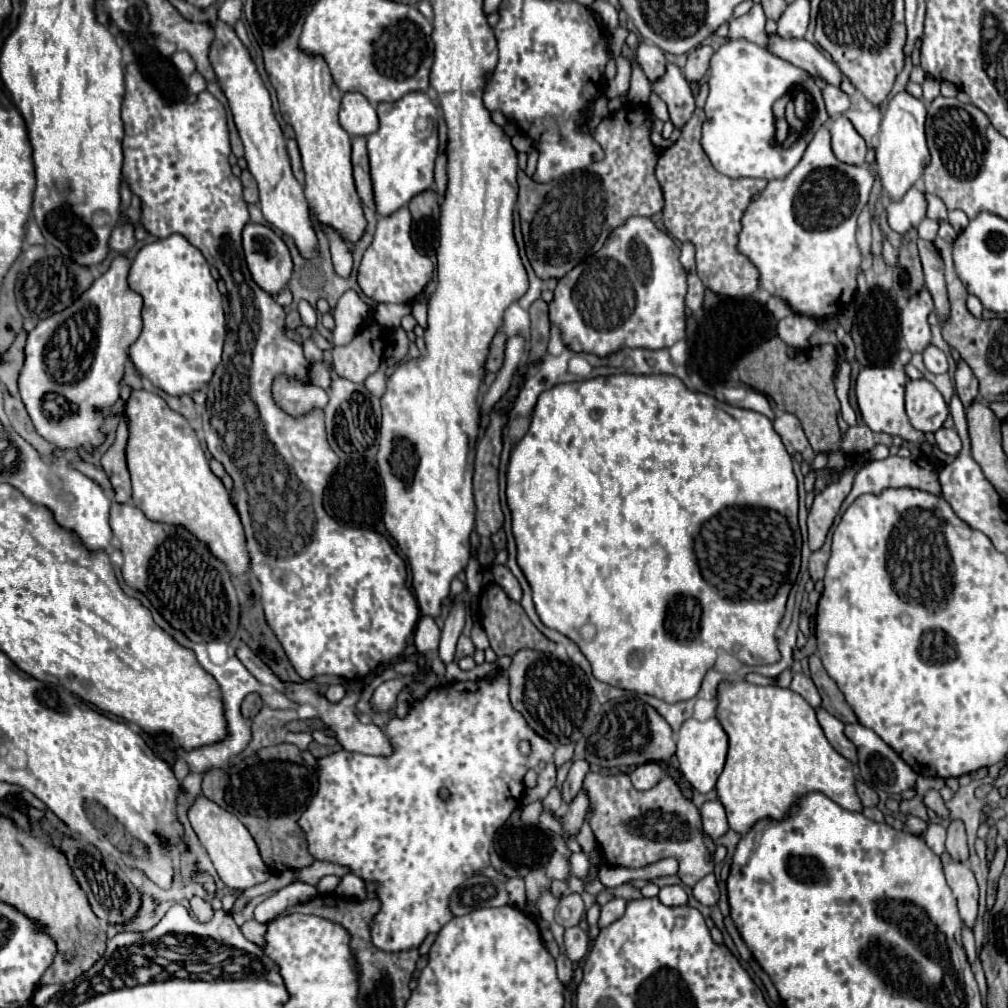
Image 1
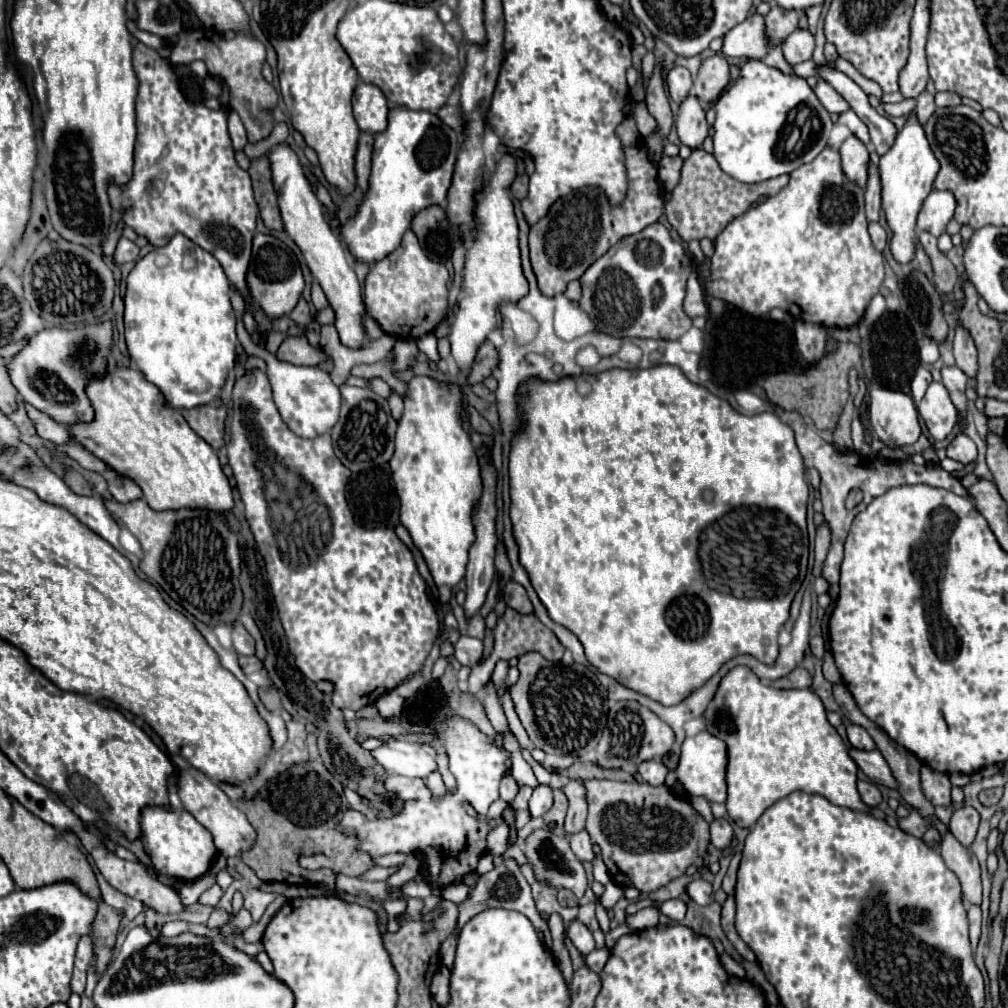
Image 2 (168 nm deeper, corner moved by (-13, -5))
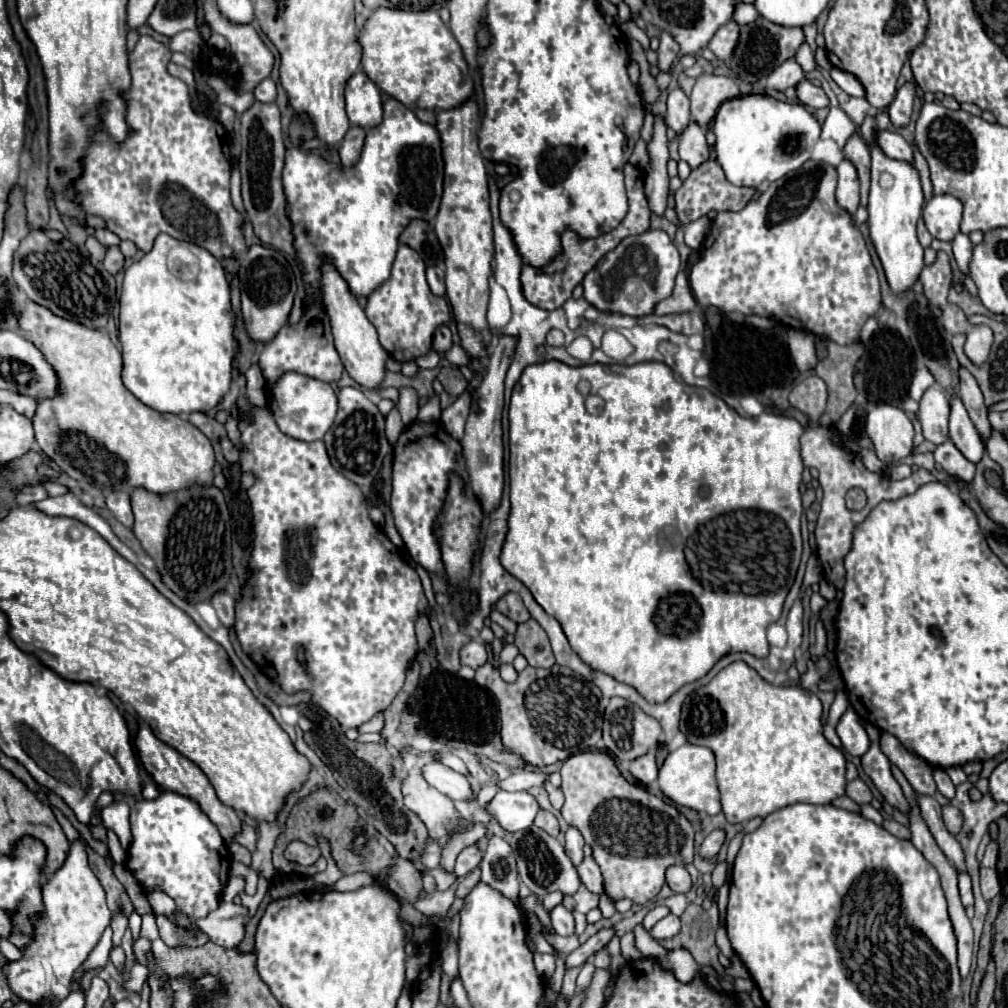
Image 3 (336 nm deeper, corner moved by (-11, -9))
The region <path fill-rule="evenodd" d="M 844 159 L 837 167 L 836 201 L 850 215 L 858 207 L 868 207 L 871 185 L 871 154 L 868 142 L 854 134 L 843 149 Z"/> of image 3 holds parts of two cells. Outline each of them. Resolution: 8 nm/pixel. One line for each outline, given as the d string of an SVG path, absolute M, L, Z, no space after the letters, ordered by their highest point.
M859 133L852 135L843 149L843 155L856 167L860 183L860 206L868 207L871 185L871 154L868 142L864 141Z
M844 158L837 167L836 201L850 215L856 213L861 205L859 177L850 160Z

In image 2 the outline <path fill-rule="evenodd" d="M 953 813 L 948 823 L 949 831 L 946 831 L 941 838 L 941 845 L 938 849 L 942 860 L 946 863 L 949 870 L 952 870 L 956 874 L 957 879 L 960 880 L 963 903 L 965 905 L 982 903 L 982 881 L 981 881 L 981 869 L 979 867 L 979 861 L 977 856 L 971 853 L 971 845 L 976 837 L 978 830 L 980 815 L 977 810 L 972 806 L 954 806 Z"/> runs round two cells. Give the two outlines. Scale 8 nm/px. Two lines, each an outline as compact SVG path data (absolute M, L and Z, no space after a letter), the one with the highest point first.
M954 806L948 823L949 832L964 846L971 847L978 830L980 815L972 806Z
M949 831L942 835L938 851L948 869L952 870L960 880L963 903L966 906L969 904L980 905L983 885L977 856L971 853L969 847L960 844Z

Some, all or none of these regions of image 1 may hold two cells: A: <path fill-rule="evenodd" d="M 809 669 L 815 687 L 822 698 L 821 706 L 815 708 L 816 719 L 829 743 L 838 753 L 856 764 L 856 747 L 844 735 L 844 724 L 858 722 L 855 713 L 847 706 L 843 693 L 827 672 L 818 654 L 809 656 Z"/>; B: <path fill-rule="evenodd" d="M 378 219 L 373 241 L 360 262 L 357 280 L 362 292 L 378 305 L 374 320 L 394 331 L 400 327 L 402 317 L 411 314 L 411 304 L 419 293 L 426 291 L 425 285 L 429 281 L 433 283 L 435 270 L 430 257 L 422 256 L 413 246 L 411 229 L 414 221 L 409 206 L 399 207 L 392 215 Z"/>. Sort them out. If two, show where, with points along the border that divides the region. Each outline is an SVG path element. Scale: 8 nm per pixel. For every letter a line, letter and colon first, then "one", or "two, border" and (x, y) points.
A: two, border (821, 706), (832, 714), (843, 724)
B: two, border (410, 304), (408, 302), (385, 302), (378, 305)

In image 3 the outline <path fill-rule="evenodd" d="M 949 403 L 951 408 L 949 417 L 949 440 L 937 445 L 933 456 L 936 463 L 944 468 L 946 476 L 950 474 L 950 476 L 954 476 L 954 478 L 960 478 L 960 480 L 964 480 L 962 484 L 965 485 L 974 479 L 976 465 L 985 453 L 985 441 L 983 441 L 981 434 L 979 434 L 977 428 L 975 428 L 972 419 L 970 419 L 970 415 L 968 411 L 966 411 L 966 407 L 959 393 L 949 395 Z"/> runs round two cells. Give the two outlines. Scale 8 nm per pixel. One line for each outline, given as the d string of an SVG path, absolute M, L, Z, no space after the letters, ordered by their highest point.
M959 393L949 395L949 440L970 460L977 464L985 453L985 441L975 428Z
M946 440L946 442L937 445L934 450L934 459L937 464L940 464L945 470L946 476L954 476L954 478L960 478L964 480L962 484L969 484L974 479L976 465L974 462L970 462L956 446L954 442Z

